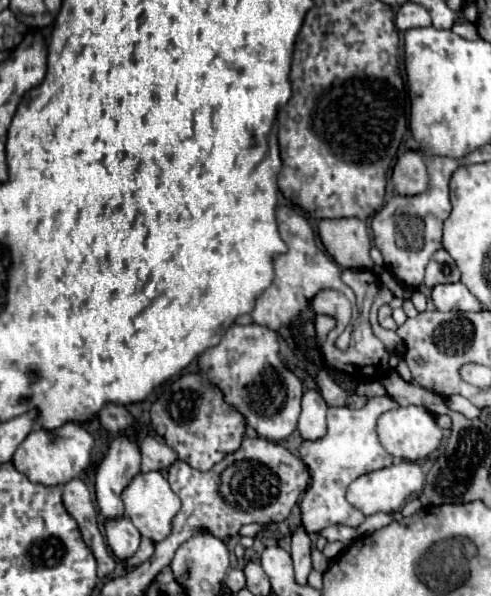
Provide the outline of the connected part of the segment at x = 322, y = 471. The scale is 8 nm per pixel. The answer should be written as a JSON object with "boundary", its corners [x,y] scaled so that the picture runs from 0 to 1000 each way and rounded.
{"boundary":[[[760,666],[739,686],[674,683],[666,690],[666,730],[642,743],[613,743],[609,760],[633,794],[633,814],[609,844],[613,881],[625,894],[650,894],[666,881],[682,878],[731,884],[743,874],[743,864],[735,857],[699,844],[699,831],[727,800],[800,780],[800,763],[788,760],[772,743],[768,703],[804,683],[813,683],[813,676],[796,666]]]}

